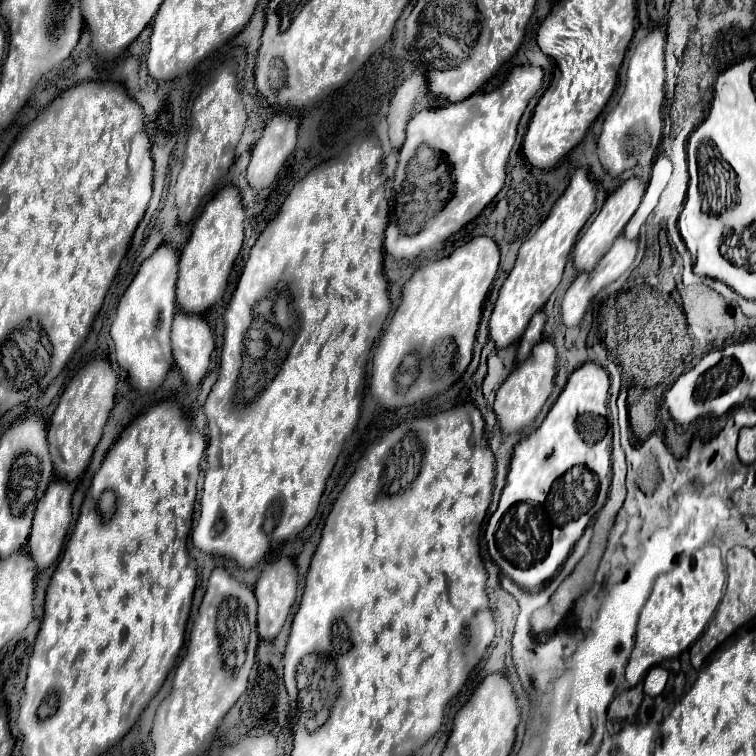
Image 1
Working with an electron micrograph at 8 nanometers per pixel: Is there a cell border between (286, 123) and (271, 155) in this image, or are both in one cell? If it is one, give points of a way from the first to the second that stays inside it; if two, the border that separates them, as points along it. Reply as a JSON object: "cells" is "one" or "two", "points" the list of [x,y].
{"cells":"one","points":[[273,138]]}

